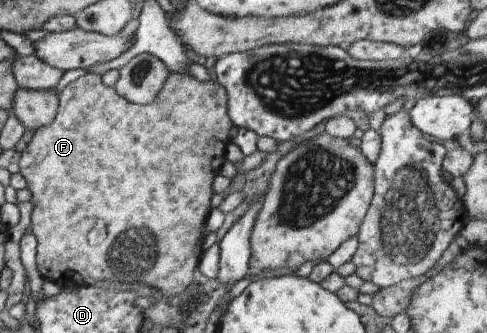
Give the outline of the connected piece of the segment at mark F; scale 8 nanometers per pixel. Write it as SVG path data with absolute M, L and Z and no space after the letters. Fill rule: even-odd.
M86 73L67 84L58 94L60 101L55 118L46 127L38 128L18 162L20 173L25 177L26 188L31 191L32 234L36 238L36 267L45 280L55 282L65 288L67 284L73 286L94 286L99 280L122 281L123 284L145 284L151 292L159 292L163 300L174 302L181 296L196 277L197 268L202 256L203 224L212 208L212 182L219 174L224 161L227 144L227 132L234 126L227 114L226 90L218 81L202 81L191 75L170 73L163 83L159 94L149 104L140 105L127 100L118 93L115 87L108 87L101 81L101 75Z

